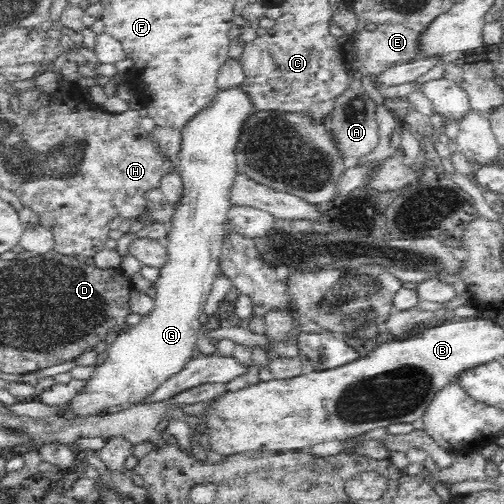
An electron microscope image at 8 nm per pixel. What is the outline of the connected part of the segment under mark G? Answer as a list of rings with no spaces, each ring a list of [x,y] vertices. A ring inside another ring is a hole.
[[[242,88],[235,89],[232,91],[222,92],[216,96],[216,99],[208,106],[208,108],[204,108],[202,112],[198,112],[190,122],[188,122],[187,127],[184,128],[182,133],[182,144],[181,144],[181,152],[179,153],[179,172],[178,174],[181,176],[182,182],[184,183],[184,198],[180,200],[180,204],[178,207],[175,207],[174,214],[174,226],[168,230],[168,234],[166,236],[165,242],[168,247],[168,262],[161,269],[159,269],[159,277],[152,283],[156,288],[156,296],[154,296],[154,310],[150,312],[150,314],[146,314],[146,316],[141,316],[140,322],[134,325],[131,329],[127,331],[121,331],[114,342],[109,346],[107,353],[108,356],[106,360],[104,360],[103,364],[97,365],[94,370],[94,374],[92,374],[92,378],[89,378],[88,384],[84,386],[84,392],[75,396],[74,400],[68,404],[68,407],[74,411],[74,417],[84,417],[88,415],[98,414],[102,409],[110,408],[111,406],[118,406],[125,402],[130,402],[132,404],[136,404],[142,397],[145,397],[147,394],[150,394],[162,381],[165,381],[169,376],[180,372],[185,366],[187,362],[190,362],[194,358],[194,348],[196,348],[196,340],[198,339],[198,334],[200,334],[200,330],[202,330],[202,323],[198,321],[198,318],[204,314],[204,306],[206,306],[206,301],[210,296],[210,288],[212,288],[212,283],[216,280],[216,274],[219,270],[219,266],[217,263],[217,258],[220,254],[220,245],[221,240],[223,239],[223,234],[228,232],[228,226],[226,225],[228,218],[228,211],[230,203],[228,202],[230,185],[232,184],[234,175],[238,173],[238,169],[236,169],[236,157],[234,154],[236,152],[236,143],[238,142],[238,137],[240,134],[240,129],[242,128],[244,120],[247,119],[249,114],[254,112],[252,108],[252,104],[246,96],[246,93],[242,91]]]

